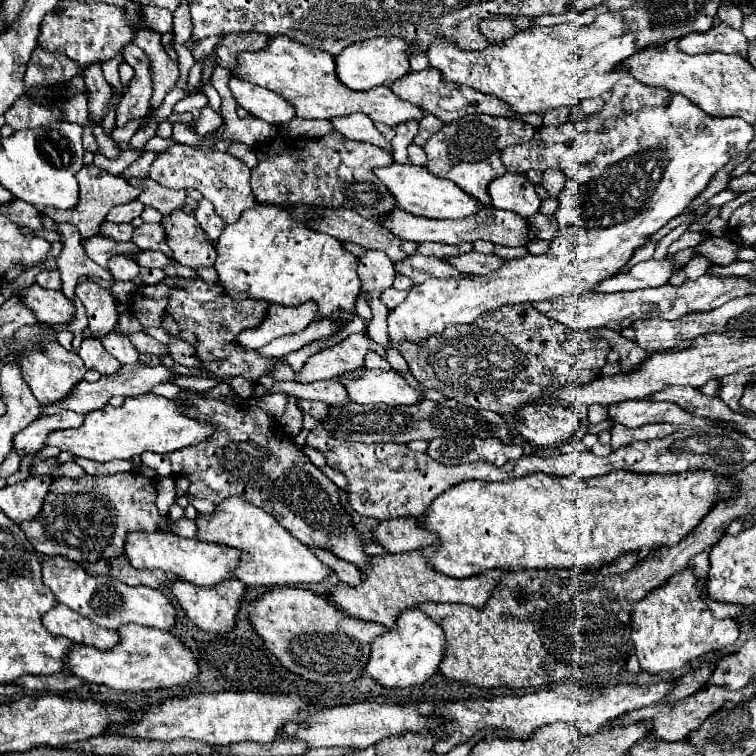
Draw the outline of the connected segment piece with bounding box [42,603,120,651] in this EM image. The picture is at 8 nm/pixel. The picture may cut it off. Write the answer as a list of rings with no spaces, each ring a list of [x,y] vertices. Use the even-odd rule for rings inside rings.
[[[60,603],[42,615],[42,623],[52,635],[62,635],[78,645],[92,645],[100,651],[108,651],[108,647],[116,647],[116,643],[120,643],[120,635],[114,629],[102,629]]]

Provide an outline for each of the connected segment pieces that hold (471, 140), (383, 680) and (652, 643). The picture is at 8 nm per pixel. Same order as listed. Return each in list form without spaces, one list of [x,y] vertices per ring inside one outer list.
[[[464,115],[450,125],[442,125],[442,129],[428,139],[424,151],[428,155],[426,167],[438,177],[454,181],[462,191],[480,199],[480,203],[488,205],[488,185],[506,173],[504,163],[500,161],[502,149],[510,145],[520,145],[534,137],[536,129],[516,119],[508,117],[492,117],[492,115]]]
[[[408,609],[400,615],[394,629],[390,629],[388,633],[374,639],[366,671],[382,687],[388,687],[388,689],[424,685],[436,673],[440,673],[440,663],[444,659],[444,651],[446,651],[444,629],[438,623],[434,623],[424,611]]]
[[[686,569],[636,603],[636,609],[632,611],[632,641],[642,671],[652,675],[678,671],[684,665],[694,663],[704,653],[736,643],[740,635],[738,621],[716,619],[700,599],[702,589],[704,583],[694,577],[690,569]]]

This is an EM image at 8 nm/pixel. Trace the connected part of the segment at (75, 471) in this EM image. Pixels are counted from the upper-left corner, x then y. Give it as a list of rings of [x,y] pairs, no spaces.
[[[70,461],[70,463],[64,463],[64,465],[60,467],[60,477],[78,479],[78,477],[84,477],[84,475],[86,475],[86,471],[84,471],[80,465],[76,465],[74,461]]]

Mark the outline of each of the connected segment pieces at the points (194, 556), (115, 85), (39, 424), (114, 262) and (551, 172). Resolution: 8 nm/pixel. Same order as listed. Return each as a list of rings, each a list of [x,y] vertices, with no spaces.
[[[134,531],[126,539],[126,557],[136,569],[162,569],[170,575],[176,575],[184,581],[202,587],[214,587],[234,577],[234,571],[242,559],[242,551],[236,551],[228,545],[206,543],[198,539],[186,539],[174,533],[140,533]]]
[[[119,54],[115,58],[105,62],[102,65],[103,75],[110,85],[112,85],[112,96],[117,95],[122,90],[123,85],[119,78],[119,65],[124,61],[123,57]]]
[[[60,411],[54,415],[44,415],[40,419],[32,421],[28,427],[24,427],[24,431],[20,431],[14,437],[14,447],[22,455],[34,453],[46,443],[46,437],[52,431],[60,431],[60,429],[68,429],[68,427],[80,427],[80,423],[84,423],[84,417],[86,415],[80,415],[74,411]]]
[[[114,255],[108,263],[108,269],[114,275],[114,279],[134,281],[140,271],[140,265],[130,255]]]
[[[548,169],[544,171],[544,177],[542,177],[542,185],[548,189],[550,197],[558,197],[558,193],[562,191],[566,183],[566,175],[562,169]]]

